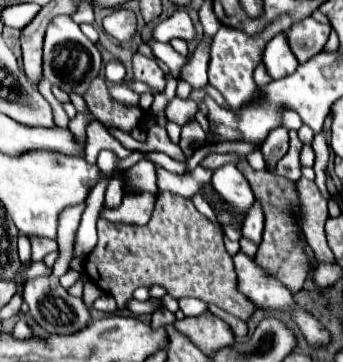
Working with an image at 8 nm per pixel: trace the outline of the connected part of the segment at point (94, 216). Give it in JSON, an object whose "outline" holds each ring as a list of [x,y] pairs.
{"outline":[[[99,181],[97,187],[89,193],[85,201],[79,229],[74,242],[74,257],[83,258],[95,247],[98,241],[96,223],[103,209],[103,195],[105,195],[107,181]]]}

